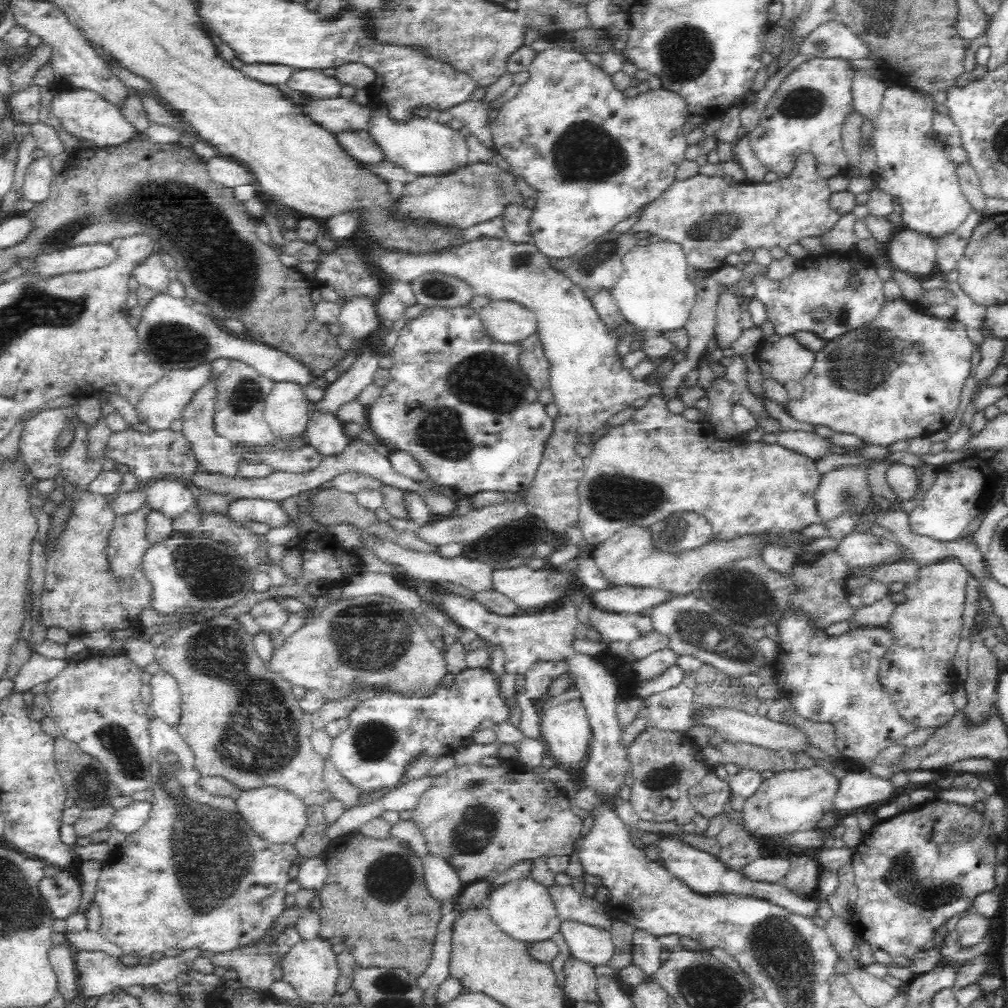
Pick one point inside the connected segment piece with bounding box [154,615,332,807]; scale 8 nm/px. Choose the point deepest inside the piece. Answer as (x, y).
(220, 675)

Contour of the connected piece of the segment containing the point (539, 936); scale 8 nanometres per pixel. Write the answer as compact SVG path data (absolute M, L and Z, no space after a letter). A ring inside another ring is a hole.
M529 876L506 882L492 892L487 910L494 924L498 925L510 938L524 943L548 940L560 931L561 920L546 886L534 882Z

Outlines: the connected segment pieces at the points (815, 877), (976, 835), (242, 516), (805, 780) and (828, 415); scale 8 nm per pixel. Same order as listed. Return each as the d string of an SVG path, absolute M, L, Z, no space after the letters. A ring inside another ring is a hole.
M805 854L792 856L787 873L781 878L780 883L798 896L812 897L817 892L820 872L823 869L816 857Z
M933 798L932 802L926 802L926 804L920 806L920 808L910 808L907 811L900 812L900 814L878 822L865 832L862 842L857 844L853 849L853 859L851 861L855 874L856 888L858 888L858 897L848 908L851 918L850 926L855 934L866 940L870 946L884 949L892 958L898 956L906 956L909 958L909 956L916 951L928 947L930 941L934 938L934 934L936 934L950 918L970 911L974 907L974 902L978 894L996 890L996 874L994 870L996 870L996 866L999 865L996 859L997 845L998 835L996 835L994 825L992 825L989 818L986 818L986 814L984 814L984 812L978 812L978 810L974 808L974 805L954 804L954 802L948 802L948 800Z
M239 498L230 503L227 516L237 522L262 522L273 528L284 528L290 526L292 520L290 515L282 508L280 501L261 498Z
M817 763L809 767L775 772L771 778L763 779L756 792L747 796L742 811L743 828L761 842L787 832L816 829L822 815L835 809L838 782L840 778L834 772L825 770L824 766Z
M904 298L900 300L887 300L880 312L861 328L849 331L832 340L825 340L822 348L818 349L815 354L814 364L808 369L808 372L799 380L801 384L801 395L796 399L788 397L783 402L785 411L790 413L792 418L799 421L815 424L816 426L828 426L835 432L854 434L864 442L870 445L887 446L898 440L906 440L907 438L928 437L930 434L945 429L951 420L958 414L960 408L960 395L970 370L972 370L972 352L974 345L967 336L965 326L956 321L955 318L939 318L932 315L917 311L910 305L909 301Z

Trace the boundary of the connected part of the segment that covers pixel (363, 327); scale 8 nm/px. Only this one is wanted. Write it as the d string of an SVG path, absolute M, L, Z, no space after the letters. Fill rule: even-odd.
M358 295L341 304L337 318L341 334L355 341L378 330L382 320L377 315L375 301L366 295Z

